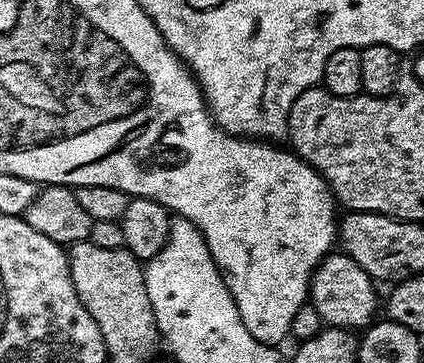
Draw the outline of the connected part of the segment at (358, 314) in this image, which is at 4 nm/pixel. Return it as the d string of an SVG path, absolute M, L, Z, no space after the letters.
M334 250L321 261L321 265L313 271L313 279L309 281L309 300L319 310L322 325L330 328L347 328L364 330L374 323L379 312L375 282L349 256L340 250Z

